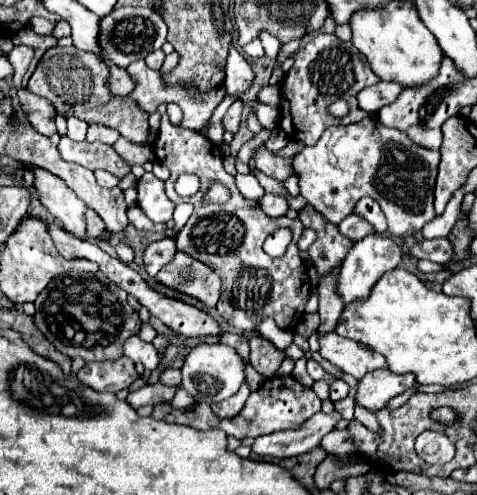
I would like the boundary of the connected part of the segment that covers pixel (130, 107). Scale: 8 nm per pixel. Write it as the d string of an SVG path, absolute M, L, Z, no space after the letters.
M57 45L53 49L47 49L33 77L29 79L27 89L39 97L49 99L57 113L61 113L63 117L77 117L85 123L99 123L117 129L123 137L127 137L133 143L141 145L149 133L149 115L131 97L111 95L109 65L97 55L83 53L75 47Z

